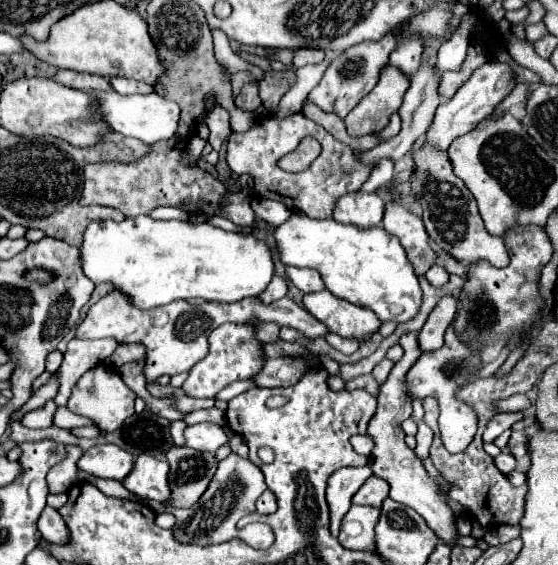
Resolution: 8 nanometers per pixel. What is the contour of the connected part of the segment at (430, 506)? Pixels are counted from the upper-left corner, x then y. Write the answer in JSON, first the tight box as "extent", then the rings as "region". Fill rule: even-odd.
{"extent":[367,331,457,547],"region":[[[407,331],[401,335],[399,345],[403,347],[403,357],[395,363],[395,367],[391,369],[387,381],[379,387],[379,395],[377,395],[377,409],[375,415],[371,417],[369,425],[367,425],[367,433],[373,437],[375,441],[375,449],[371,451],[369,463],[371,469],[375,473],[375,477],[385,479],[391,485],[389,497],[395,499],[397,503],[403,503],[411,509],[415,509],[429,525],[429,529],[435,531],[435,535],[447,543],[449,547],[457,545],[457,523],[455,523],[455,513],[451,511],[447,497],[441,489],[441,483],[437,483],[427,469],[423,467],[421,459],[417,459],[417,455],[413,453],[413,449],[407,447],[405,443],[405,431],[401,429],[401,423],[405,419],[411,417],[413,409],[411,409],[411,393],[407,393],[407,369],[411,369],[411,365],[419,359],[421,349],[419,349],[419,341],[417,341],[417,331]]]}

